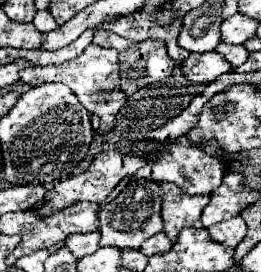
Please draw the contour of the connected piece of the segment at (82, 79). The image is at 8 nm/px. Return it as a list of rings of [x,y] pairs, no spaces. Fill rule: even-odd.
[[[88,45],[82,55],[78,55],[72,61],[60,63],[60,65],[34,65],[28,69],[22,69],[20,79],[28,85],[40,85],[40,83],[64,83],[68,85],[74,95],[78,97],[78,101],[94,115],[100,117],[100,133],[106,133],[114,127],[114,117],[120,111],[120,107],[126,101],[126,95],[120,91],[118,81],[120,81],[120,69],[118,69],[118,51],[116,49],[104,49],[104,47],[96,47],[96,45]]]

